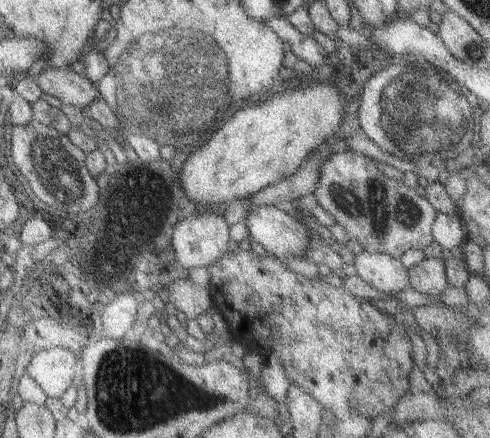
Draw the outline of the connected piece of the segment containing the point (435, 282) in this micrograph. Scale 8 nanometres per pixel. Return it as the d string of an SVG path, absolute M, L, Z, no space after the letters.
M424 257L406 270L408 286L431 298L437 298L447 288L444 262L438 258Z

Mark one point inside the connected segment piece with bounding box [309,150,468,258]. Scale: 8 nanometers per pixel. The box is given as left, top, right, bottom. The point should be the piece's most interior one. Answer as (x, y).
(384, 216)

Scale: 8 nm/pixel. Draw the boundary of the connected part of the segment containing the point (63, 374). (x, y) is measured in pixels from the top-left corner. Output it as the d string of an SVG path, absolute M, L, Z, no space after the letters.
M55 346L33 354L25 368L25 374L37 383L46 396L59 399L71 386L73 364L73 354L69 350Z

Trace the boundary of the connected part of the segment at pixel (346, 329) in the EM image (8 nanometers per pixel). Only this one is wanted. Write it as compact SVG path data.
M236 249L235 251L230 251L227 250L214 264L211 264L211 266L209 266L207 268L207 272L209 274L209 284L207 286L208 290L209 290L209 295L211 298L211 303L212 303L212 310L211 312L213 313L213 315L220 315L224 321L227 323L228 326L228 335L229 335L229 340L231 341L240 341L241 343L244 343L247 346L248 350L254 350L256 352L258 352L261 356L265 357L267 352L271 352L274 351L277 354L277 357L279 358L279 361L282 363L282 368L284 371L284 376L285 379L288 380L289 383L295 383L296 386L304 392L307 392L310 394L310 396L323 408L329 409L331 410L331 412L333 412L333 414L335 416L337 416L338 418L345 416L345 414L347 414L349 411L358 411L359 413L361 413L362 415L366 416L366 419L369 419L370 422L373 422L373 419L378 415L378 414L382 414L385 412L391 412L391 410L393 410L393 405L398 403L398 400L400 399L400 397L402 395L404 395L408 390L407 387L407 373L409 372L409 370L411 369L412 366L414 366L415 364L413 363L413 360L411 359L411 344L410 344L410 340L408 339L408 337L406 336L406 333L404 332L403 328L400 326L400 320L399 317L397 316L397 322L399 322L399 326L397 326L397 324L395 324L395 322L391 319L388 318L385 315L385 312L382 312L382 308L379 304L375 303L375 302L371 302L371 301L365 301L359 297L355 297L352 296L347 290L343 289L343 288L333 288L331 286L329 286L328 284L326 284L325 282L323 282L323 280L321 280L321 277L318 278L313 278L312 280L310 279L306 279L302 276L299 276L299 274L295 274L294 272L289 272L289 270L285 270L284 274L289 274L289 276L287 276L287 278L285 278L285 280L283 280L283 284L281 284L281 280L277 280L277 282L275 282L275 284L273 284L273 268L284 268L283 264L280 262L279 259L273 257L273 256L256 256L255 254L251 253L250 251L242 251L240 249Z

